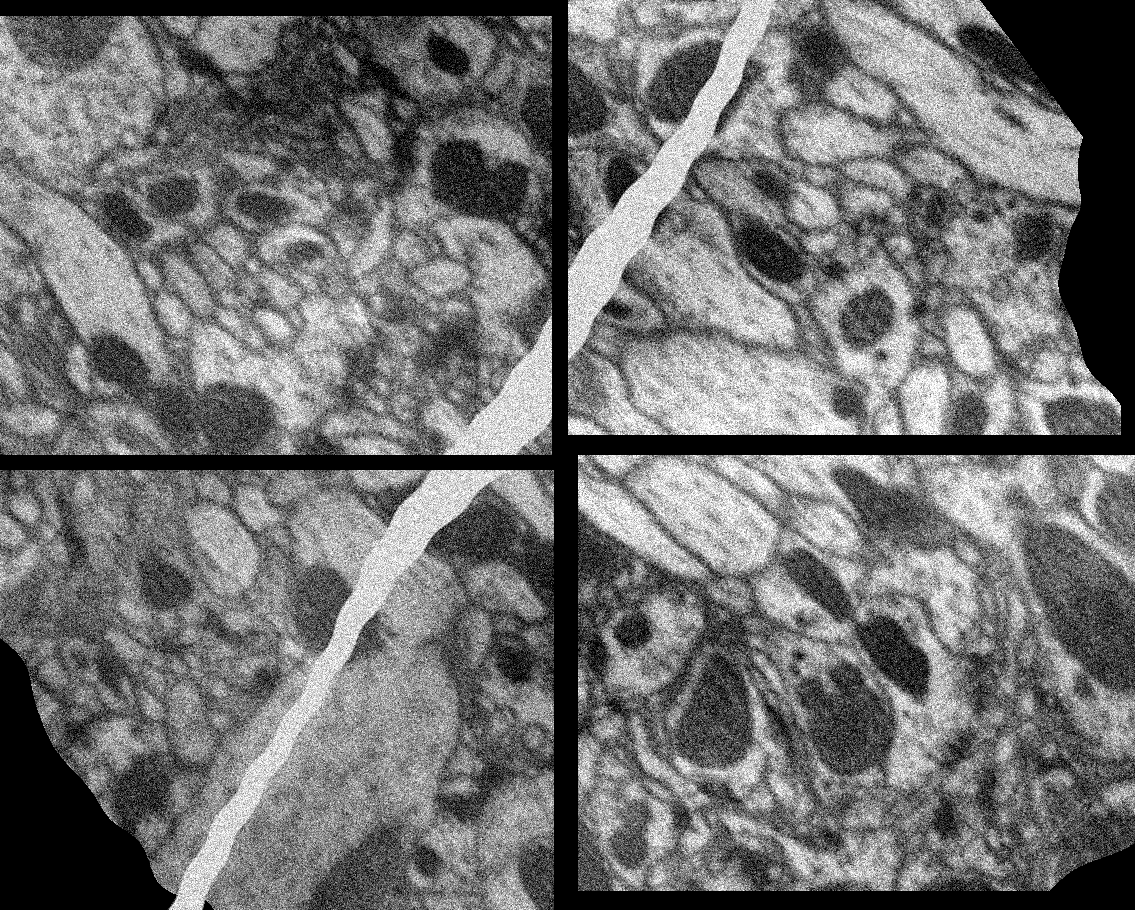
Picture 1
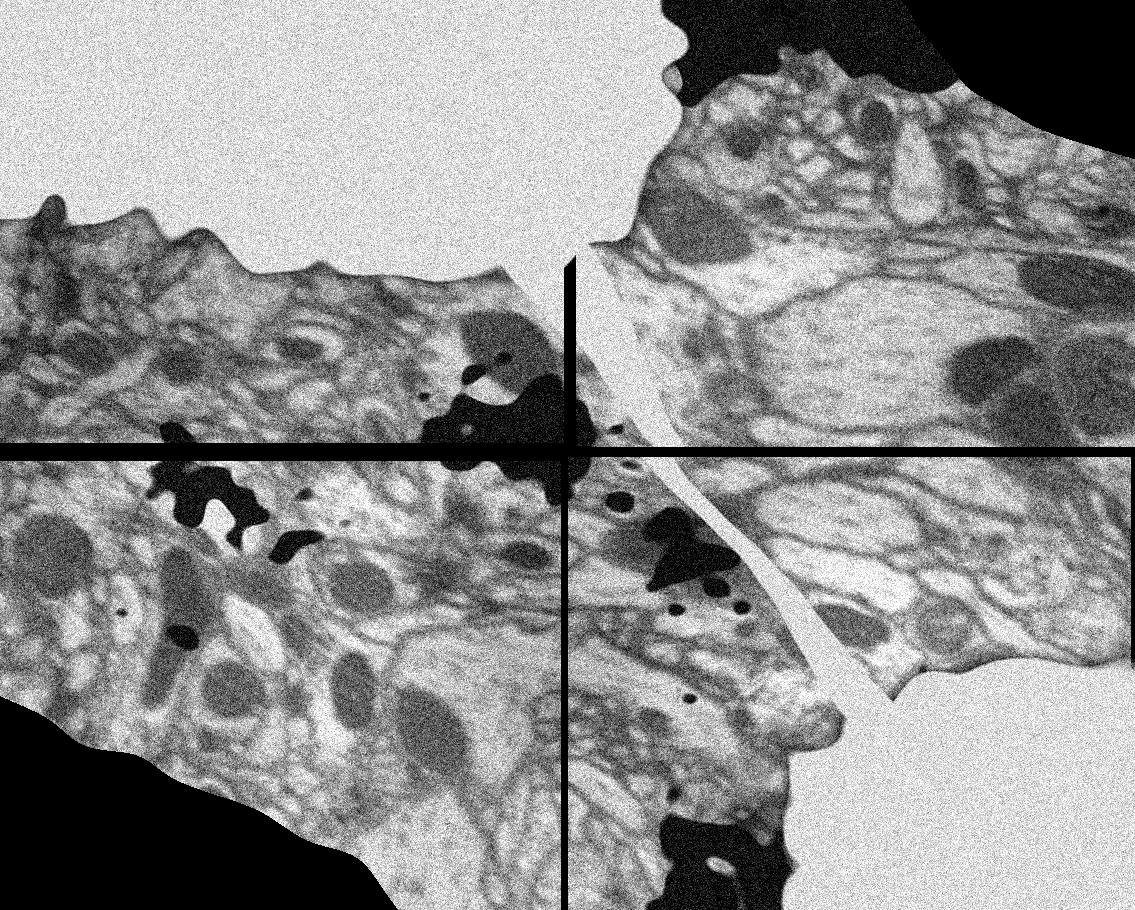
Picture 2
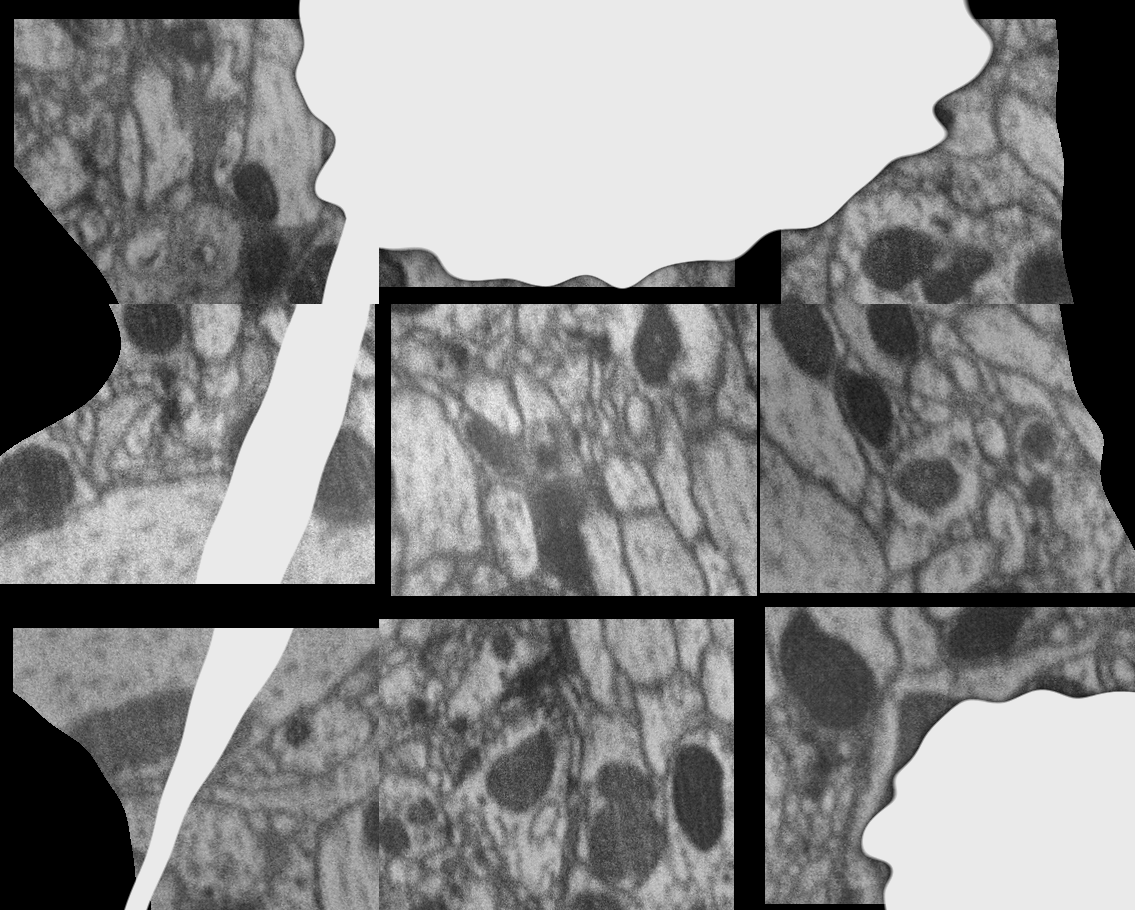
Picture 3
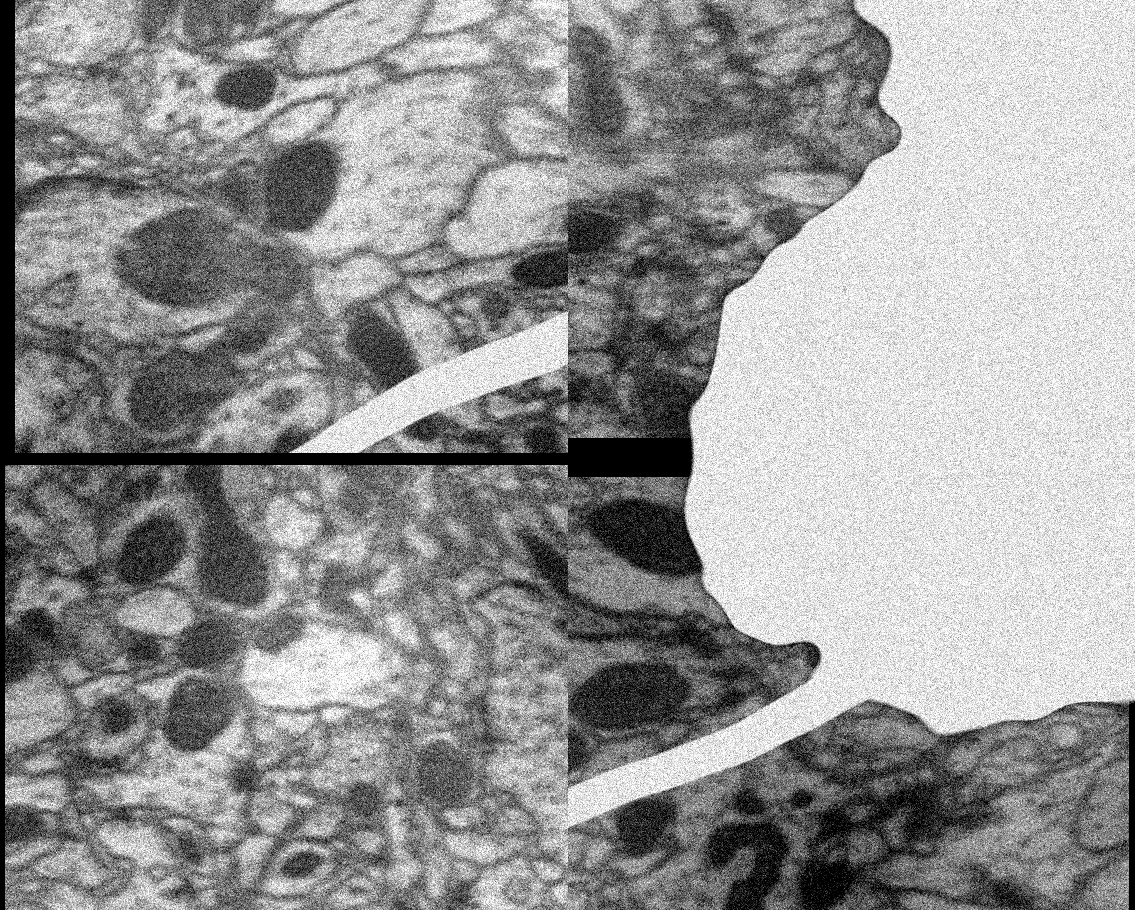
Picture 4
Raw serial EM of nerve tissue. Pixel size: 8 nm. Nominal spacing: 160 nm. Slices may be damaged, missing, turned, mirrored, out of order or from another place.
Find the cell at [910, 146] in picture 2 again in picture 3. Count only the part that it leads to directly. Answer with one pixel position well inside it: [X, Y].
[960, 566]

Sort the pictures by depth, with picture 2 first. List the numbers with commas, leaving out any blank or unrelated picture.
2, 4, 3, 1

